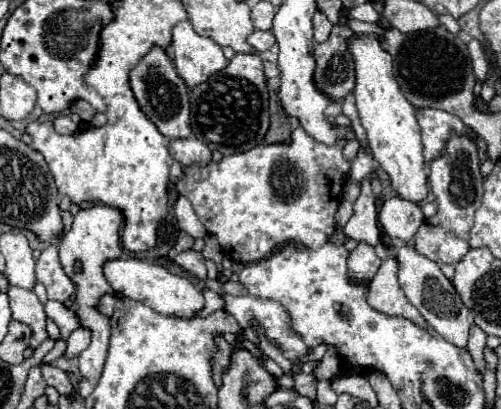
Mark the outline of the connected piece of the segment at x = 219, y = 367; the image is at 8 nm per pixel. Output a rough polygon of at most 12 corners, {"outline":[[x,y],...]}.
{"outline":[[216,338],[218,352],[212,358],[214,382],[220,388],[228,370],[232,348],[222,338]]}

